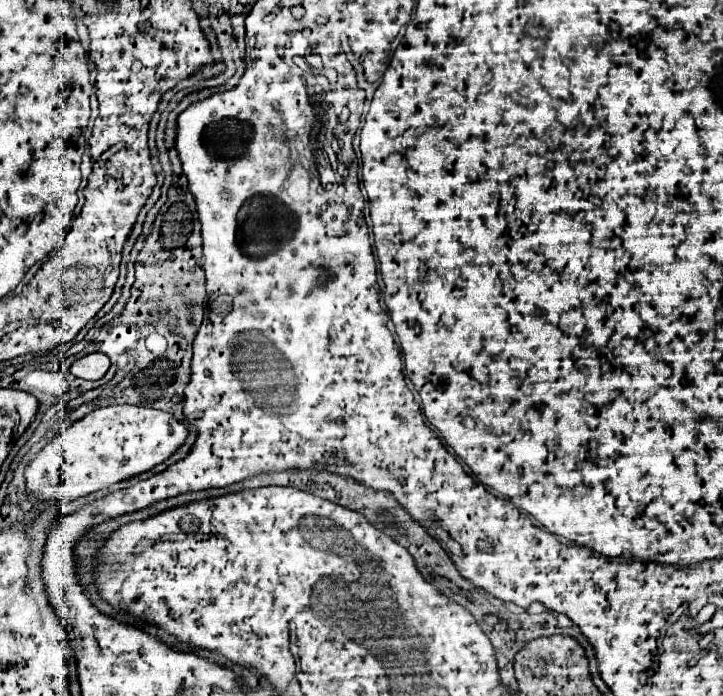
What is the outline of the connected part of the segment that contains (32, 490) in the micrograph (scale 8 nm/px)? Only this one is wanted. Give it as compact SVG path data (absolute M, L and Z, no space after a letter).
M106 406L90 412L82 420L74 422L70 428L66 428L62 434L58 434L24 470L26 478L26 494L38 502L58 500L60 504L68 504L76 498L88 496L96 490L104 490L116 482L134 478L142 472L152 470L166 458L170 458L186 440L188 428L178 422L172 414L166 414L162 410L144 408L144 406Z

